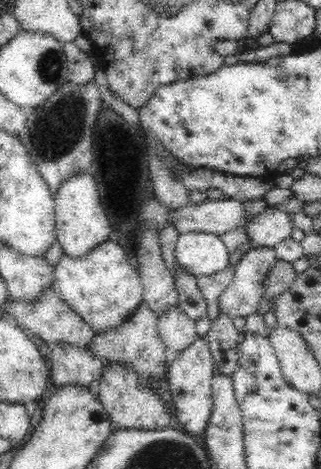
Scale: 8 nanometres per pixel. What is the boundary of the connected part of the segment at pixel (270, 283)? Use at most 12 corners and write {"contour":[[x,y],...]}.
{"contour":[[277,260],[264,281],[256,311],[264,315],[299,273],[293,262]]}

